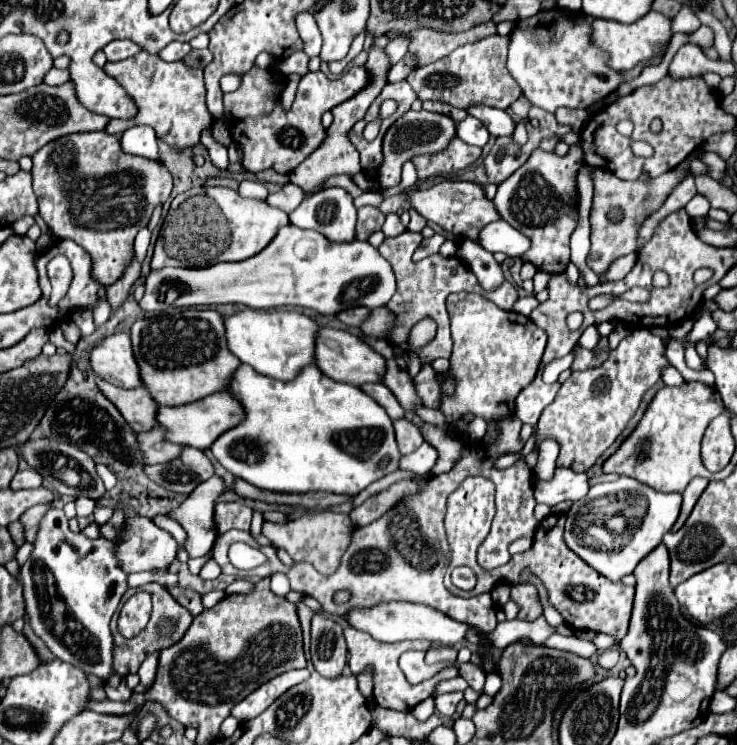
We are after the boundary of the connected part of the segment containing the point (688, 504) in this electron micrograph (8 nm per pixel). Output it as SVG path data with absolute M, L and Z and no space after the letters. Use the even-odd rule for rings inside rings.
M694 478L694 480L690 480L690 484L688 484L686 490L684 490L684 502L682 502L680 518L676 520L676 526L672 526L672 530L680 530L680 528L684 526L686 518L690 516L694 504L698 502L698 498L700 498L700 494L702 494L702 490L704 490L706 486L708 486L708 480L706 480L706 478Z

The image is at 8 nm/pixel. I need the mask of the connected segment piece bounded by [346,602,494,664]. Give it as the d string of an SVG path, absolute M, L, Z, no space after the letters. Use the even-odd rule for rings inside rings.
M388 602L382 606L374 606L370 610L352 610L352 614L348 614L346 618L356 630L368 632L372 638L380 640L380 642L400 642L400 640L428 640L434 646L454 646L466 640L468 632L474 632L480 638L480 660L482 662L490 662L494 664L494 646L488 640L488 632L476 630L476 626L468 626L462 622L456 622L454 618L448 618L446 614L440 614L438 610L432 610L430 606L424 604L412 604L412 602Z

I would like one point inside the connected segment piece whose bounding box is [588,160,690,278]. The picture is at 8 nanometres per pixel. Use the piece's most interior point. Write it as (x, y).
(619, 206)

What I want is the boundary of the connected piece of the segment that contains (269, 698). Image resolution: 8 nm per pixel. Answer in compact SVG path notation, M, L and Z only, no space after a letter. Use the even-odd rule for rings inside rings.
M304 668L304 670L290 670L288 674L280 674L278 678L272 678L272 682L266 682L256 692L252 692L248 698L238 702L232 708L232 716L238 718L240 722L252 720L260 712L264 712L286 690L290 690L292 686L296 686L300 682L306 682L308 678L310 678L310 670L308 668Z

